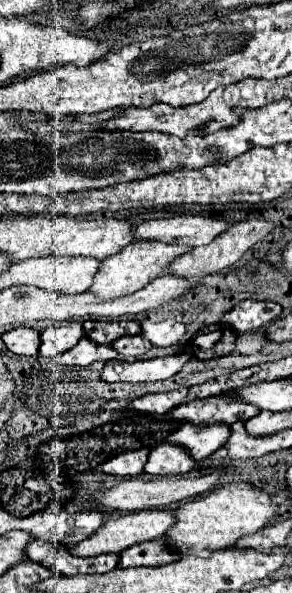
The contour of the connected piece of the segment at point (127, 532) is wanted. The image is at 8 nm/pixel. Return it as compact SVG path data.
M139 510L139 512L127 512L121 516L109 516L107 524L95 532L95 536L79 542L75 548L71 548L71 554L75 556L97 556L97 554L121 554L125 548L133 544L141 544L147 540L155 540L163 536L173 524L175 524L175 512L173 510Z

